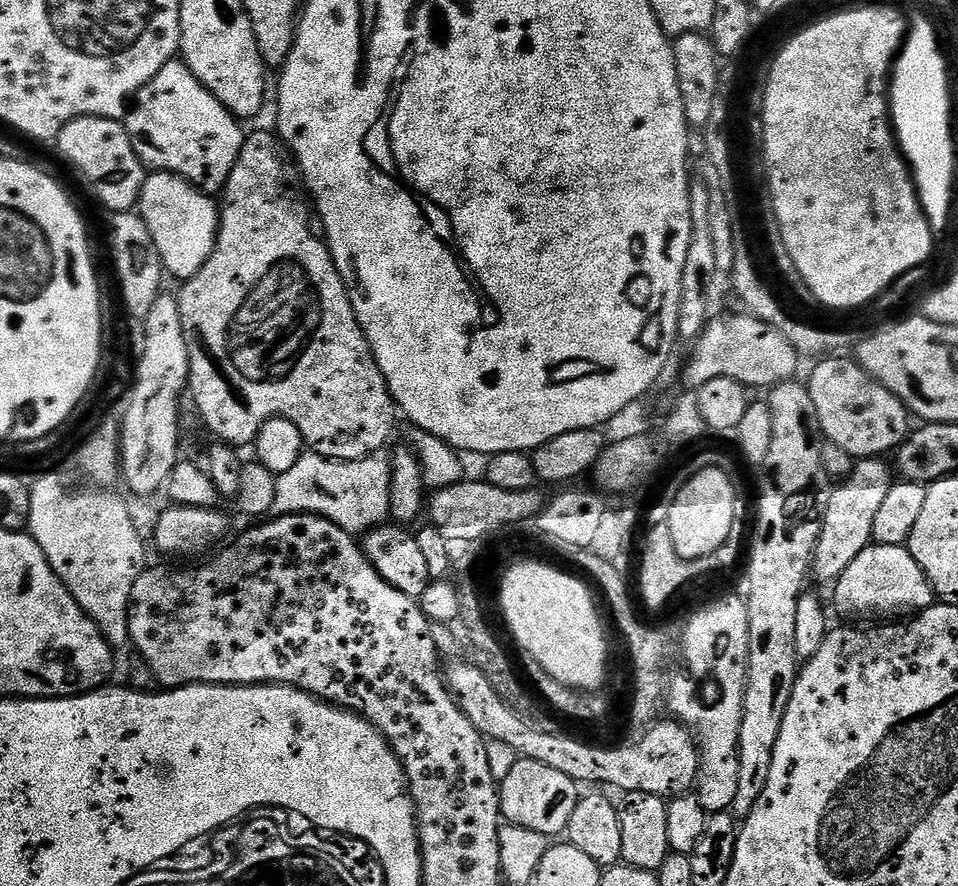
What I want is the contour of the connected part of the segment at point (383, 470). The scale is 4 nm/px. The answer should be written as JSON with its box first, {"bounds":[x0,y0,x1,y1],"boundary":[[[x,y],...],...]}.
{"bounds":[272,450,392,538],"boundary":[[[306,450],[290,470],[277,475],[272,512],[276,516],[323,516],[334,522],[334,526],[360,538],[389,519],[391,481],[392,461],[387,451],[370,453],[354,461],[342,461],[329,460]]]}

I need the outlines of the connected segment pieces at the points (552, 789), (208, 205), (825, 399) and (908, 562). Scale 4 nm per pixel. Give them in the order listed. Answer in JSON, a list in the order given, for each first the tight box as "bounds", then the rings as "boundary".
[{"bounds":[499,759,578,838],"boundary":[[[517,759],[514,770],[499,781],[500,814],[507,823],[526,826],[526,830],[538,830],[538,834],[546,834],[556,838],[567,833],[570,814],[574,814],[574,806],[578,799],[577,781],[566,778],[559,770],[551,766],[542,766],[542,762]]]},{"bounds":[138,171,220,282],"boundary":[[[153,171],[140,191],[138,211],[150,226],[154,246],[158,246],[160,262],[169,277],[177,276],[180,282],[189,280],[212,257],[216,233],[220,230],[220,213],[211,195],[200,191],[182,176],[172,172]]]},{"bounds":[806,358,910,461],"boundary":[[[848,358],[821,359],[812,377],[806,380],[823,439],[834,446],[842,446],[842,450],[857,461],[883,457],[883,452],[895,453],[910,435],[908,408],[855,359],[844,359]]]},{"bounds":[835,543,934,618],"boundary":[[[873,543],[864,548],[850,566],[835,581],[836,588],[836,608],[844,616],[884,616],[880,618],[908,618],[913,614],[919,614],[931,608],[934,603],[934,593],[922,566],[914,562],[914,558],[908,553],[907,547],[895,544],[886,546],[885,544]]]}]

